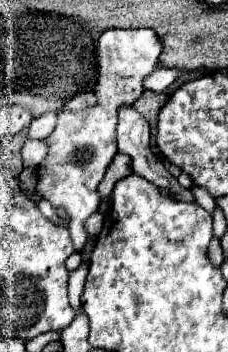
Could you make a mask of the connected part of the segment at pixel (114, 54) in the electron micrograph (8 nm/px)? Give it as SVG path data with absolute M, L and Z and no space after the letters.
M111 28L103 32L99 38L99 48L97 48L97 84L93 88L93 92L99 98L99 104L95 108L85 108L81 112L59 112L57 126L53 134L47 138L49 154L39 166L37 192L45 200L49 200L53 208L65 208L67 214L71 216L69 232L75 244L75 252L81 252L89 238L83 228L83 222L93 212L97 212L101 204L97 186L109 162L117 154L117 146L115 146L117 144L117 138L115 138L117 110L123 104L133 106L135 100L143 94L143 80L159 66L161 50L163 50L163 44L159 36L149 28L145 30Z

